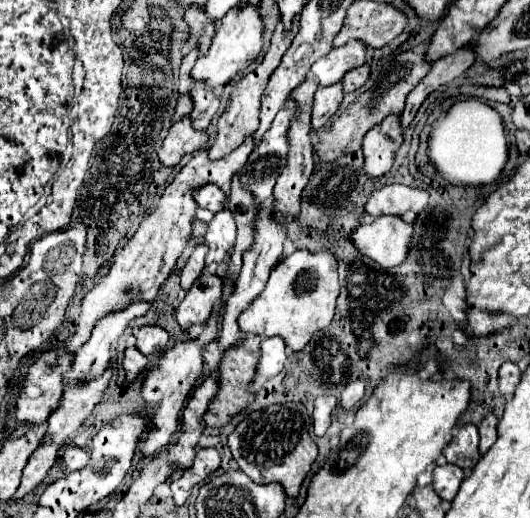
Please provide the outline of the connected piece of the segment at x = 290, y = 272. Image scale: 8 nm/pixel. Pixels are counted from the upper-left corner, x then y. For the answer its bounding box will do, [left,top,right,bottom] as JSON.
[237,249,339,377]

